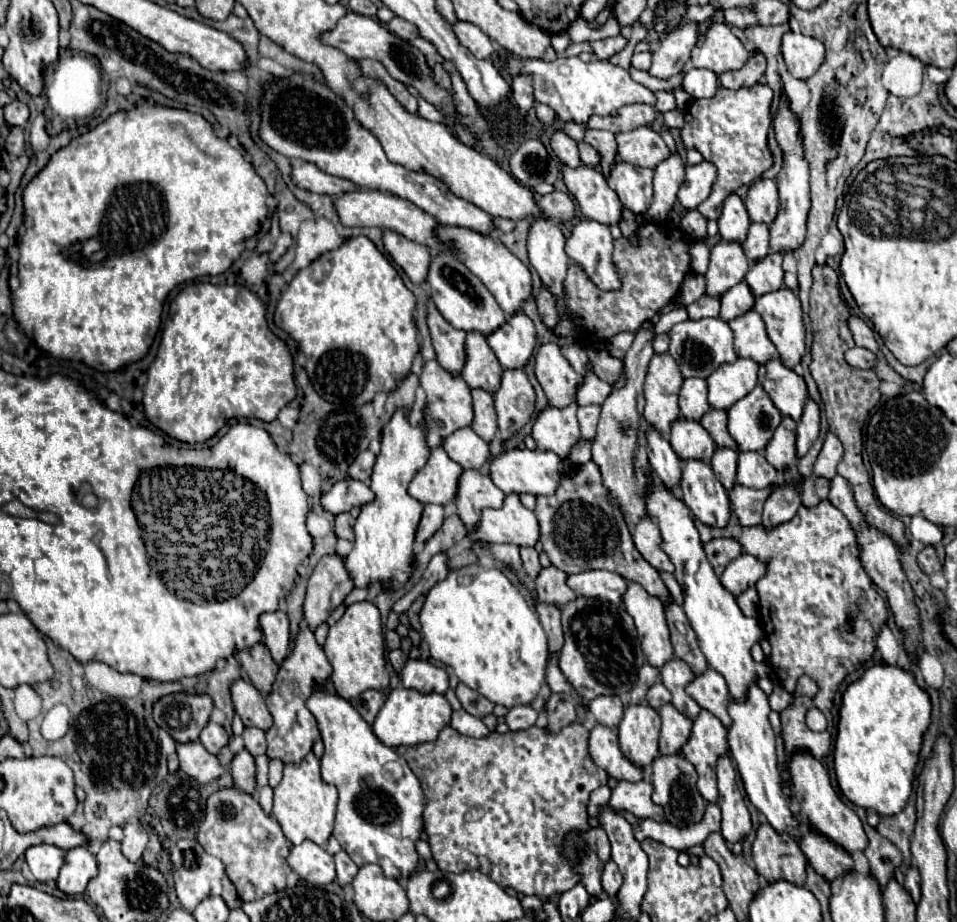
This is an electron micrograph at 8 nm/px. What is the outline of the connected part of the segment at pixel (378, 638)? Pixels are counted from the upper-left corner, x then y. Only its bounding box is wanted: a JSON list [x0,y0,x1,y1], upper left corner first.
[324,601,390,699]

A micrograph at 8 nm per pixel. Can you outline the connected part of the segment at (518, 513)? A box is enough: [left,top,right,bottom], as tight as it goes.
[466,493,538,547]

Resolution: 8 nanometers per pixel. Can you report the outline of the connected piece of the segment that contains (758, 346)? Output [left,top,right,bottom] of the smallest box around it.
[728,309,776,363]

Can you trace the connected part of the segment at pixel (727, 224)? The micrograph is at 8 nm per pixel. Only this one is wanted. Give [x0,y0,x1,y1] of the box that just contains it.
[718,193,750,241]

